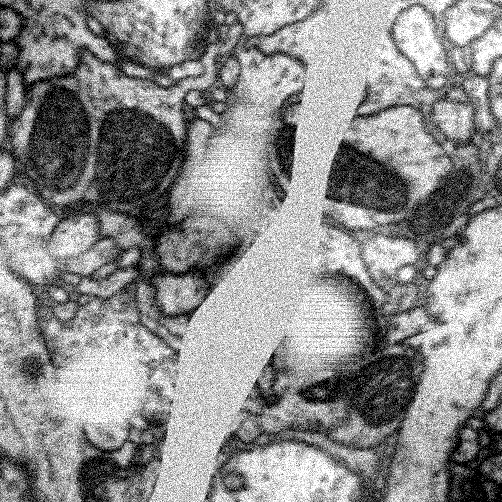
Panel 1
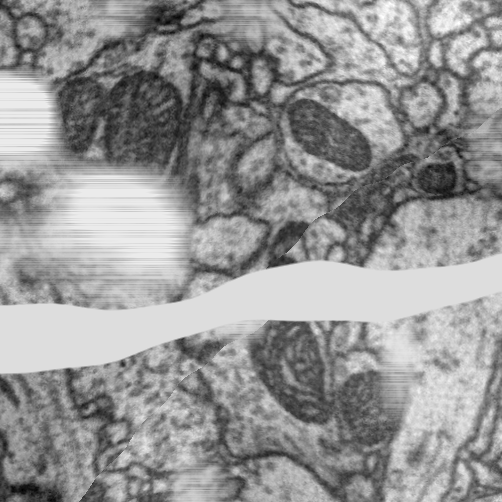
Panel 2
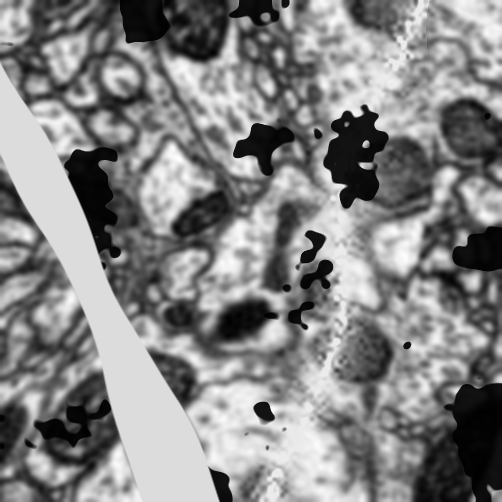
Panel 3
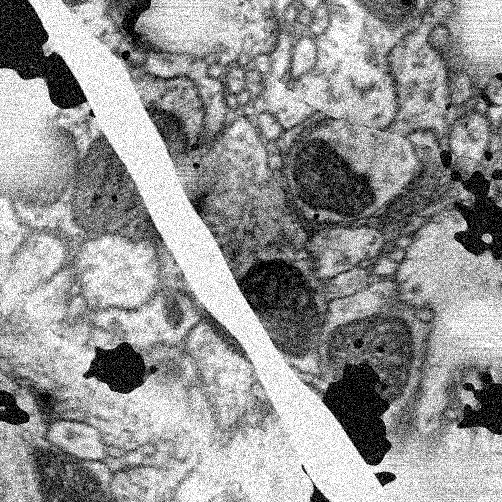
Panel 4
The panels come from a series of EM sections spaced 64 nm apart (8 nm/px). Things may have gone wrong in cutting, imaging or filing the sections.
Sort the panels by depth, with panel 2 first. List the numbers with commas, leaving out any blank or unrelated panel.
2, 1, 4, 3

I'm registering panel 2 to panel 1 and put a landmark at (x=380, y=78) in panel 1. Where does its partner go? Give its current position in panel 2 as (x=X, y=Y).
(x=353, y=58)

